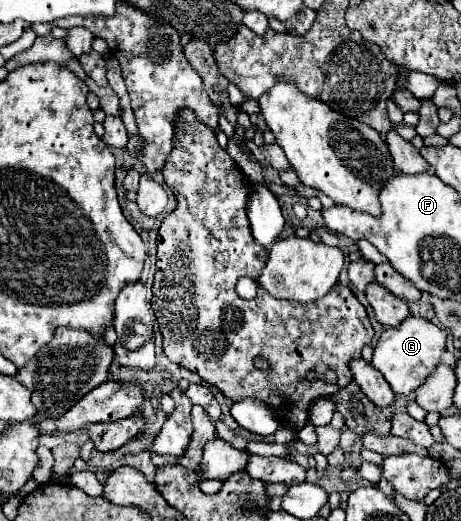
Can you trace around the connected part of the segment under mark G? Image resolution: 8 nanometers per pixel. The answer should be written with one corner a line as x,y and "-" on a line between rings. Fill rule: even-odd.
409,316
397,328
385,328
373,354
373,366
385,376
395,394
409,394
417,390
425,378
441,364
441,354
445,352
445,330
421,316

